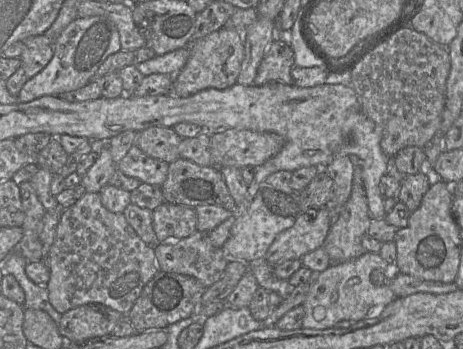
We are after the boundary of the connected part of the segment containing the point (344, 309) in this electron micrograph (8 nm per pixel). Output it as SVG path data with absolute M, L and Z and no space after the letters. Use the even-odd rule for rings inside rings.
M367 252L348 262L331 263L325 271L315 273L316 277L311 281L303 304L305 317L302 327L323 330L334 328L341 321L357 322L378 316L397 298L388 285L389 279L397 272L397 266L391 267L380 254ZM374 269L384 272L387 285L376 285L372 282L371 273Z

